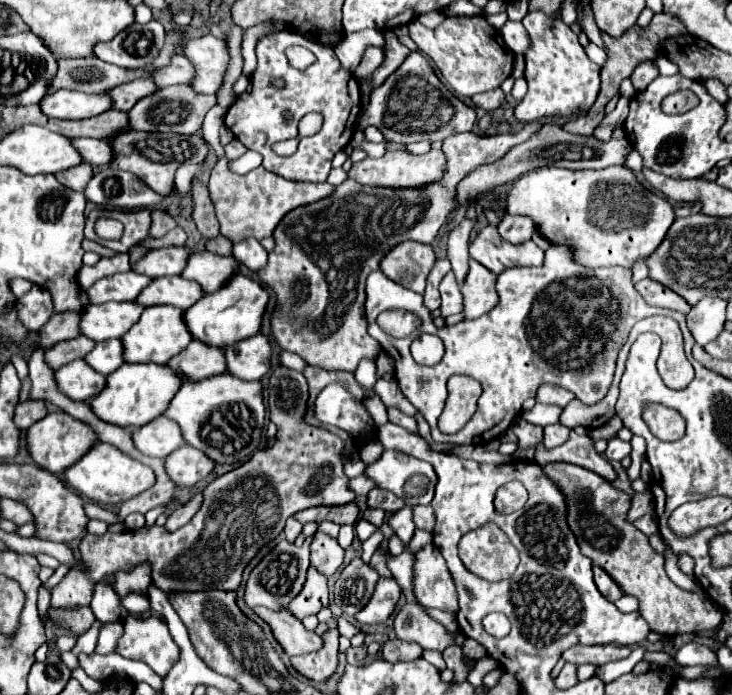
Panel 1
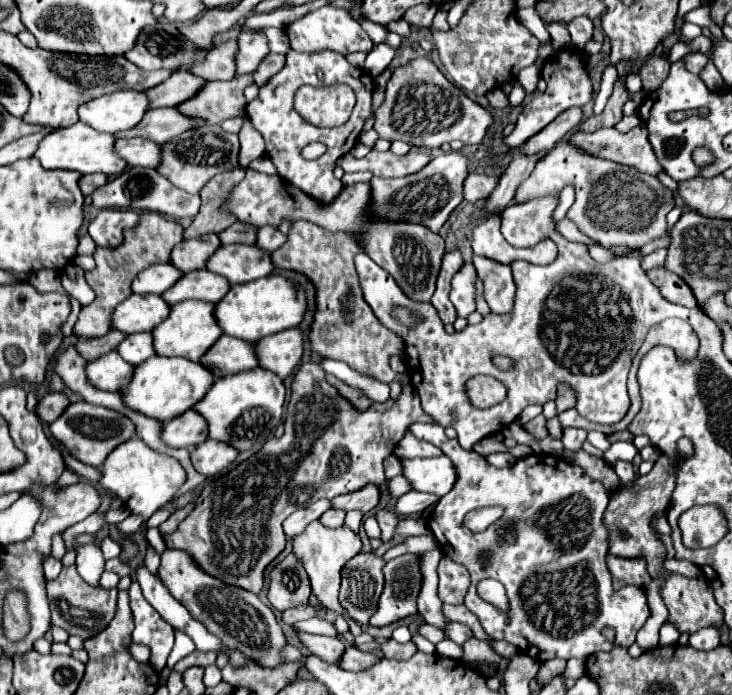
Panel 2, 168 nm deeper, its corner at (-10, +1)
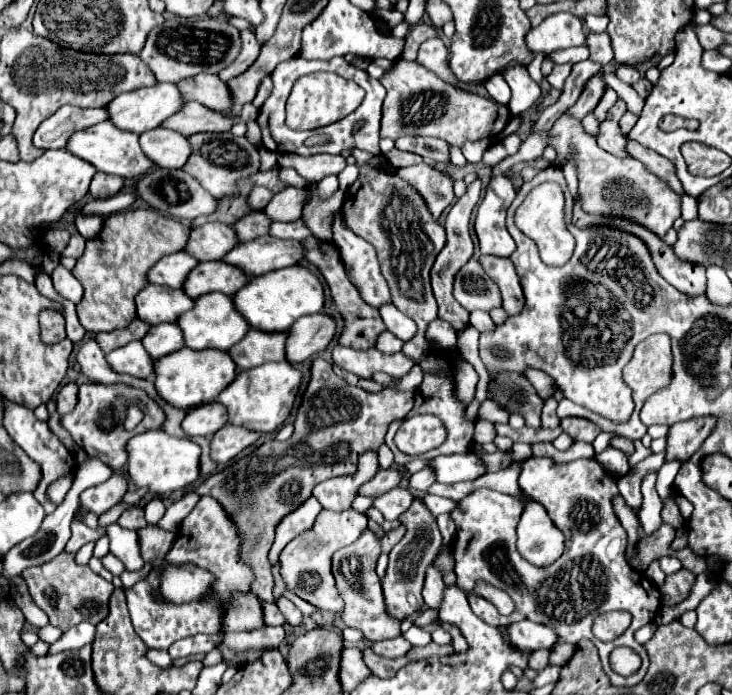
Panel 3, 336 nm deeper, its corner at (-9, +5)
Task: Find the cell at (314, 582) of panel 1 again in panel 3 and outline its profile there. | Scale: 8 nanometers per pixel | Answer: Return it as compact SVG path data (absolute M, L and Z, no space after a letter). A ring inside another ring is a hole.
M263 603L263 611L267 625L285 625L285 617L279 613L275 603Z

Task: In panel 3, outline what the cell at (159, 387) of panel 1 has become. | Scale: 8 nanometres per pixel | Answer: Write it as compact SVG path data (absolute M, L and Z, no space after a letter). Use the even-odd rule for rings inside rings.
M177 349L173 353L167 353L153 361L155 371L155 389L157 393L173 407L177 409L193 409L201 403L211 403L215 395L219 395L231 379L237 375L237 367L227 357L225 351L217 349L205 349L205 351L193 351L193 349Z

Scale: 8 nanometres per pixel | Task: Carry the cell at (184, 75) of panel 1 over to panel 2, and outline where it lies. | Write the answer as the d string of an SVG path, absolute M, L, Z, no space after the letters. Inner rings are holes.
M230 39L208 53L204 63L194 65L192 73L204 77L206 81L232 79L236 75L236 39Z

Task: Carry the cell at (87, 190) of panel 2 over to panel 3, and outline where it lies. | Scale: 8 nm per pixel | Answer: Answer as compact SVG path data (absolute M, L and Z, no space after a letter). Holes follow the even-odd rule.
M95 173L95 177L91 179L89 193L93 195L93 199L105 199L105 197L113 197L121 187L123 187L121 177L107 175L107 173Z

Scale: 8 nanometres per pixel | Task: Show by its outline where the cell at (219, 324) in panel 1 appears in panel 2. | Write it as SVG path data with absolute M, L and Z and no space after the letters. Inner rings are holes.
M270 275L250 283L234 285L228 291L228 295L216 305L214 315L226 335L256 343L268 335L300 325L304 313L306 313L306 293L298 289L290 279L284 279L280 275Z

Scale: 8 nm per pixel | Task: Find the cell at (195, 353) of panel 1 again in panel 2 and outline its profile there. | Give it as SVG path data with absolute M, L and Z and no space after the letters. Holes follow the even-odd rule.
M222 335L216 345L200 359L202 365L210 367L216 377L240 373L258 367L254 343Z

